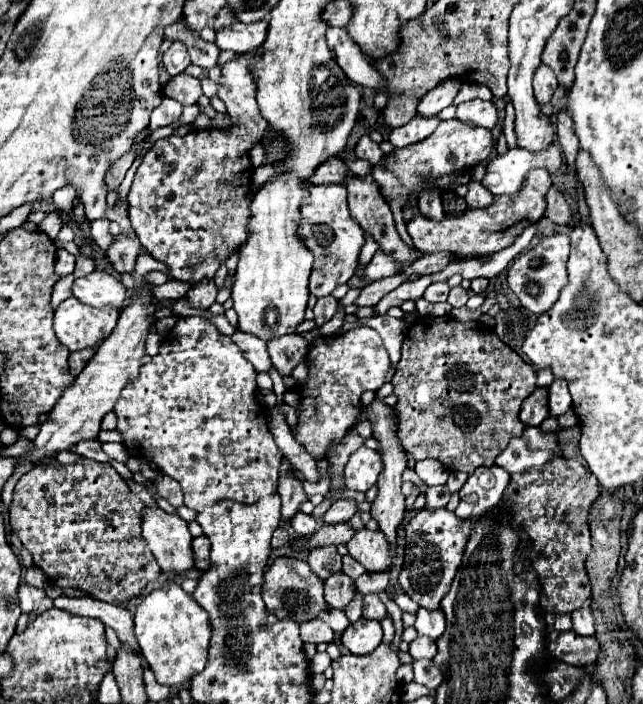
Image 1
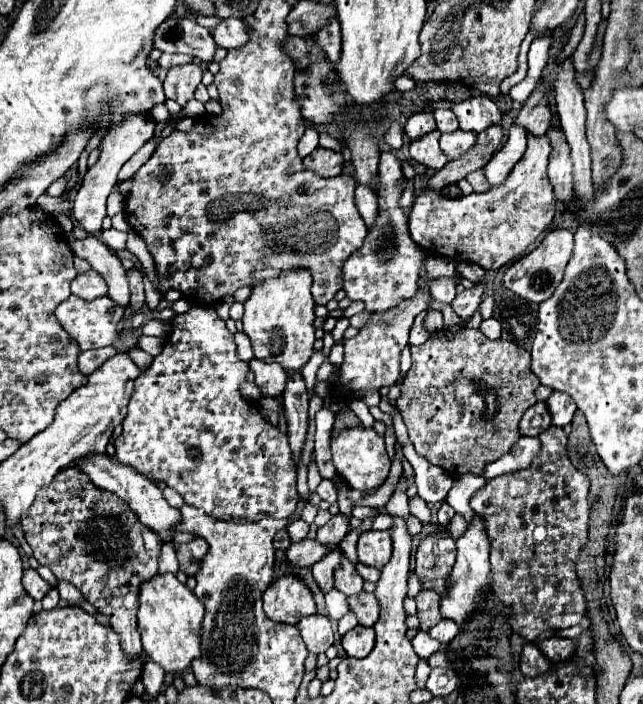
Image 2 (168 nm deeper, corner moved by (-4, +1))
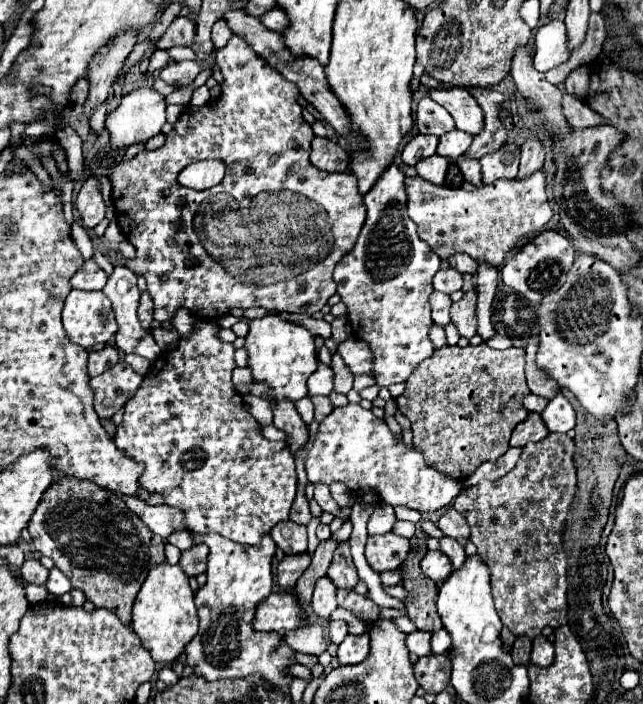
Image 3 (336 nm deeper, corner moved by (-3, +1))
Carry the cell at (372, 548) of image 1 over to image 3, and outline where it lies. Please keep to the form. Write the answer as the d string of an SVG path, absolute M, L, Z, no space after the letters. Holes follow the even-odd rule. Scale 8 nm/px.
M393 532L381 536L369 536L365 544L365 558L375 572L397 570L399 564L405 560L409 548L411 548L409 540Z

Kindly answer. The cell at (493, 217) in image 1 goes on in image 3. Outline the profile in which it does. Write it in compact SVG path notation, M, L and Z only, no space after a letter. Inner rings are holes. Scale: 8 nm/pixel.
M537 170L527 178L497 180L489 186L479 186L473 192L463 188L445 188L429 184L419 176L407 178L407 210L417 224L417 234L437 256L449 258L457 252L469 254L477 262L499 268L501 262L527 236L535 236L551 220L553 208L545 192L545 170Z

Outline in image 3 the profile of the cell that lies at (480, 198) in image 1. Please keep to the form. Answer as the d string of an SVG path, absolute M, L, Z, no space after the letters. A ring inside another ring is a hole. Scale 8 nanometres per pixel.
M459 158L457 160L463 176L467 182L473 182L475 186L481 186L483 180L481 180L481 166L479 166L479 160L475 158Z

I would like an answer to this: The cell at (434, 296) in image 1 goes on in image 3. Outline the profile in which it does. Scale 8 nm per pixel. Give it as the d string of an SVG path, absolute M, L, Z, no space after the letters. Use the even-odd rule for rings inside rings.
M453 268L437 272L433 278L433 288L439 292L445 292L445 294L461 290L461 286L463 286L463 276Z

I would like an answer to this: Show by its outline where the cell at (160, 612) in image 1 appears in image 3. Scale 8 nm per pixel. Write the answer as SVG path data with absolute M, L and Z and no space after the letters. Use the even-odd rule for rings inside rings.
M161 564L151 568L133 604L131 628L141 638L141 644L151 652L153 660L159 664L173 664L197 634L197 626L199 616L193 604L193 590L181 566Z

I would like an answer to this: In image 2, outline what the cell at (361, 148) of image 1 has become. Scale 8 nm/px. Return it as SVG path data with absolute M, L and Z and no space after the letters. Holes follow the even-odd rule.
M382 152L380 168L378 168L378 218L374 226L368 230L368 236L342 266L344 292L354 302L360 300L366 304L368 312L388 312L398 308L400 302L414 298L418 292L420 268L424 262L424 254L420 246L410 238L408 218L400 208L402 196L402 162L392 152Z

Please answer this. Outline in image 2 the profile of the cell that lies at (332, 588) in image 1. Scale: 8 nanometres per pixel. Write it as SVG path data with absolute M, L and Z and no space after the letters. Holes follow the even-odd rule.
M342 556L340 566L334 570L334 582L336 582L336 590L344 592L346 596L360 594L362 592L362 584L364 584L364 580L358 574L356 566L346 556Z

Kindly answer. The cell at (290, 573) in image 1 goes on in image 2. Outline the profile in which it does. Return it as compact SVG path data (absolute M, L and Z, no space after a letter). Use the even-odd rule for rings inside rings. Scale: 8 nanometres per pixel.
M296 576L276 580L264 594L264 612L270 620L296 624L302 616L316 614L316 604L308 586Z

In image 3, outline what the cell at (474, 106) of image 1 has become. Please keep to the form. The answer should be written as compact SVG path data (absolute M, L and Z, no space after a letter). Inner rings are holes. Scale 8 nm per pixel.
M459 86L429 90L429 96L441 104L455 120L455 126L471 136L483 130L483 110L477 104L475 96Z

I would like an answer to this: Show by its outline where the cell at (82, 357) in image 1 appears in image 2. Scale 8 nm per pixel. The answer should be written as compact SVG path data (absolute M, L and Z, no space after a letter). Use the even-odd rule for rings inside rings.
M106 346L106 348L96 348L96 350L90 350L90 352L82 352L80 358L78 358L78 366L80 366L80 372L90 376L94 370L98 370L106 360L110 360L112 356L116 356L114 352L118 352L114 346Z

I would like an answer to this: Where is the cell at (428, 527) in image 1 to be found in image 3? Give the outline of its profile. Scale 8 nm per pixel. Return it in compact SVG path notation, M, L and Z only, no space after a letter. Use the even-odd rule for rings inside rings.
M429 550L425 554L425 558L421 560L421 570L435 584L441 584L453 572L453 564L451 564L451 560L449 560L447 554L443 554L439 550Z

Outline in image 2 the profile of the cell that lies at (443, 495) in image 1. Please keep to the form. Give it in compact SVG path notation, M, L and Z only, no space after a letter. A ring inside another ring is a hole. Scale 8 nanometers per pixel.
M444 502L444 504L442 504L442 508L438 510L438 524L446 528L446 526L452 522L454 514L456 514L456 512L454 512L454 508L452 508L448 502Z

